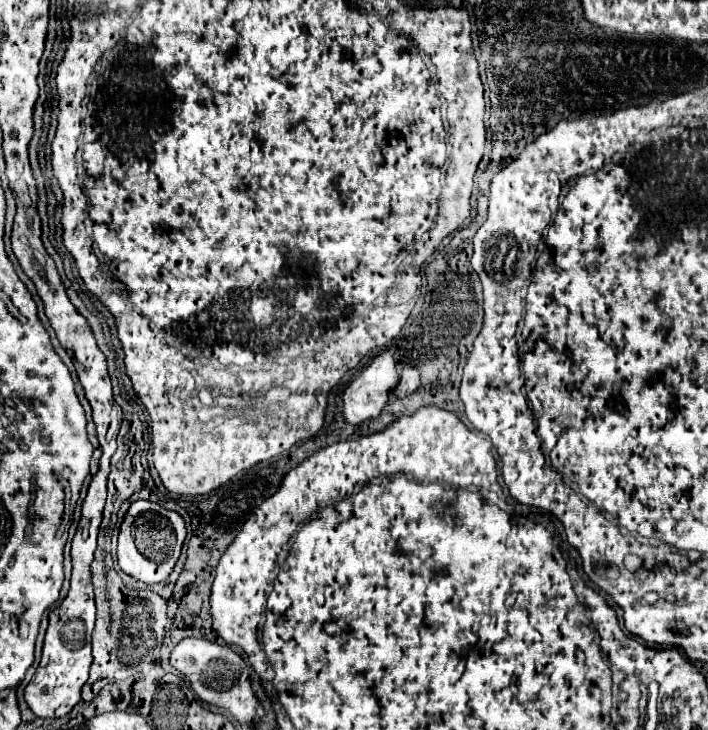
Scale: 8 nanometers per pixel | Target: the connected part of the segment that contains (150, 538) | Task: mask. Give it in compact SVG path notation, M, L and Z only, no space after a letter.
M136 500L128 508L124 522L120 526L118 564L128 576L132 576L134 580L140 580L144 584L164 582L180 558L184 540L186 540L186 524L180 514L170 512L154 502Z

